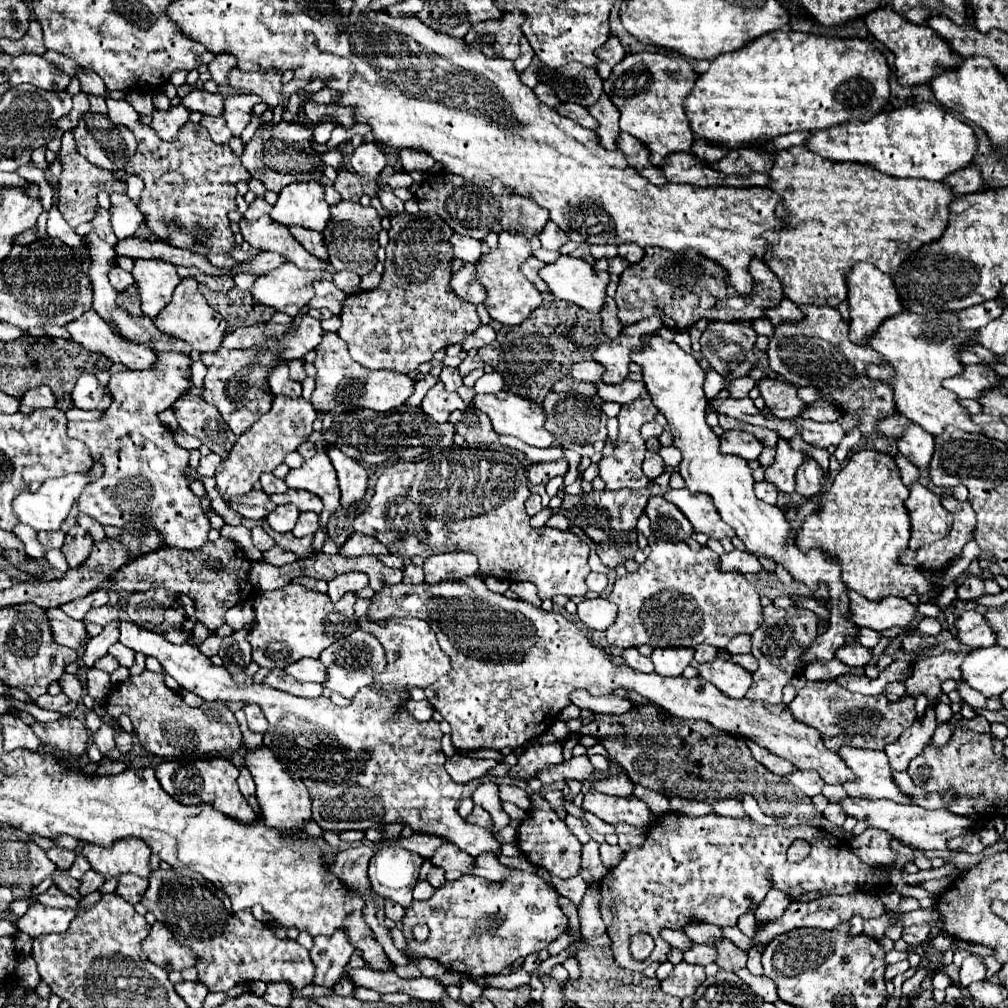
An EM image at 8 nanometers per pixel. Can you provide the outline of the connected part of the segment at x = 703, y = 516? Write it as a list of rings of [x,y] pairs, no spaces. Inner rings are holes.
[[[681,488],[681,490],[669,490],[665,494],[665,500],[683,510],[685,518],[689,518],[695,532],[703,532],[709,538],[717,540],[721,540],[723,536],[735,536],[731,526],[727,526],[719,518],[719,512],[715,510],[715,504],[711,502],[709,494],[693,494],[687,488]]]

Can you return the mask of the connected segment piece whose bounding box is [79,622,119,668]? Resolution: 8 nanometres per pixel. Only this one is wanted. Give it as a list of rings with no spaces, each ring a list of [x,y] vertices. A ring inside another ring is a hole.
[[[119,622],[107,624],[99,636],[95,636],[95,638],[89,640],[89,644],[87,644],[87,648],[85,648],[85,652],[83,652],[81,660],[79,660],[81,666],[93,668],[95,662],[107,654],[107,648],[117,642],[117,624]]]

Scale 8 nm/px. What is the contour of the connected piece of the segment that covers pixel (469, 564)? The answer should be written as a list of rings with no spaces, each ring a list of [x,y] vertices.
[[[445,552],[429,556],[423,564],[425,584],[437,584],[445,580],[463,580],[467,576],[479,576],[479,562],[475,554]]]

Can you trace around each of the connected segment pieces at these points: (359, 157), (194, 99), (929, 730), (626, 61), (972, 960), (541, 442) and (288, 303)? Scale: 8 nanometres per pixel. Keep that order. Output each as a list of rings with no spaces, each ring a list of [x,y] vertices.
[[[367,142],[367,144],[361,144],[353,152],[351,166],[353,166],[355,174],[359,174],[363,178],[363,182],[375,182],[375,178],[379,178],[379,174],[387,166],[387,158],[375,144]]]
[[[193,88],[184,98],[181,104],[191,112],[209,114],[209,116],[221,116],[223,114],[223,96],[221,94],[209,94],[207,90]]]
[[[929,708],[925,718],[921,722],[915,722],[909,730],[901,734],[897,742],[891,742],[885,748],[885,754],[889,758],[892,771],[905,772],[909,762],[929,744],[931,734],[935,732],[935,712]]]
[[[655,52],[627,54],[603,82],[603,92],[621,112],[621,132],[641,140],[649,148],[649,162],[657,166],[673,152],[687,152],[693,144],[693,132],[683,110],[685,96],[691,92],[697,72],[683,58],[663,56]]]
[[[967,956],[961,964],[961,972],[959,972],[959,982],[963,986],[969,986],[971,982],[977,980],[985,980],[985,964],[981,960],[981,956]]]
[[[481,394],[475,398],[475,406],[491,418],[497,434],[515,436],[535,448],[553,446],[553,436],[543,428],[545,414],[541,404],[517,394]]]
[[[287,262],[277,270],[259,276],[251,288],[251,294],[261,304],[273,306],[277,312],[285,312],[295,318],[315,296],[313,282],[321,279],[333,280],[333,276],[327,270],[301,270]]]

